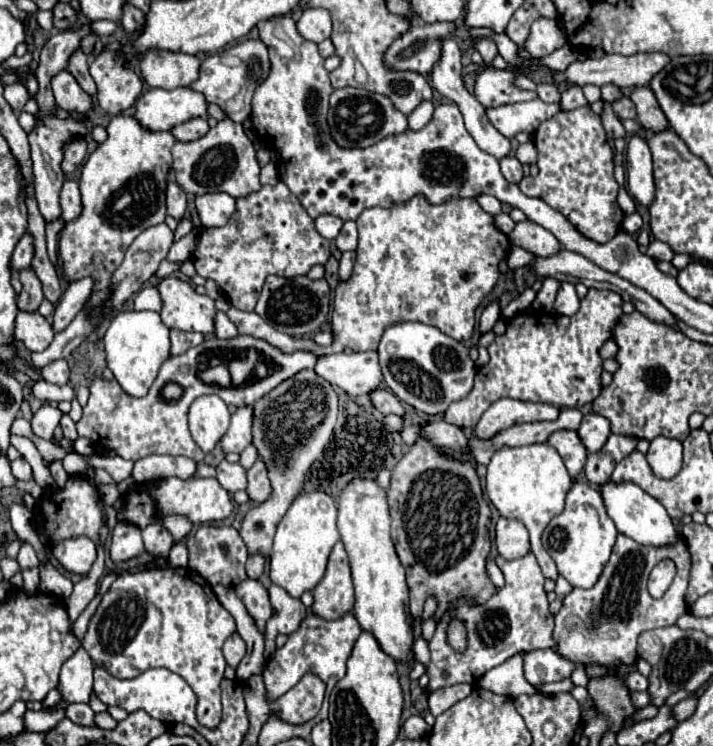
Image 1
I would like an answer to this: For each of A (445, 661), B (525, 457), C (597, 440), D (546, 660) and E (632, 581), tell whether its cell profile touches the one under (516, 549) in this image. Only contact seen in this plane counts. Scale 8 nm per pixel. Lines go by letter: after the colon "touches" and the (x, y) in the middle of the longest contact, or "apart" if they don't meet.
A: touches (513, 559)
B: touches (523, 525)
C: apart
D: apart
E: apart

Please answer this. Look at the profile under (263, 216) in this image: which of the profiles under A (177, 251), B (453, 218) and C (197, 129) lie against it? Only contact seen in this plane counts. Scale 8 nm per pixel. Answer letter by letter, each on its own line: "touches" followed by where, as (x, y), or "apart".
A: touches (195, 246)
B: touches (241, 309)
C: apart

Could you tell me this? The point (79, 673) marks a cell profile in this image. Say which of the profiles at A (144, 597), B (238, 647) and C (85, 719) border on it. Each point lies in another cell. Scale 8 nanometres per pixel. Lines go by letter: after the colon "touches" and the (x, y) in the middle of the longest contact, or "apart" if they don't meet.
A: touches (89, 655)
B: apart
C: touches (80, 702)

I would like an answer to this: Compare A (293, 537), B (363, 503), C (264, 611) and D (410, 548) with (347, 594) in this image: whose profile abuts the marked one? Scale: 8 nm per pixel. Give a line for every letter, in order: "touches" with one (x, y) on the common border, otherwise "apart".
A: touches (326, 565)
B: touches (350, 572)
C: apart
D: apart

